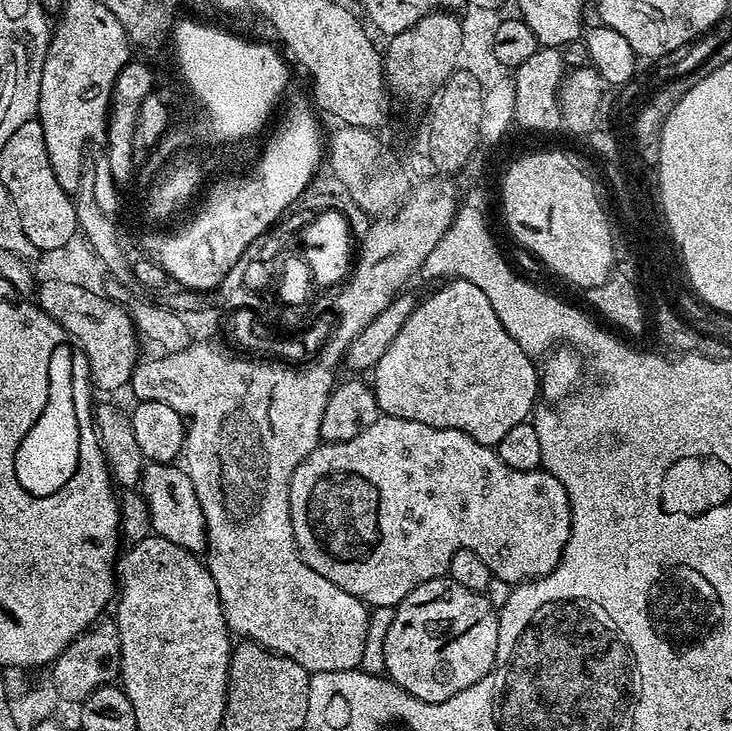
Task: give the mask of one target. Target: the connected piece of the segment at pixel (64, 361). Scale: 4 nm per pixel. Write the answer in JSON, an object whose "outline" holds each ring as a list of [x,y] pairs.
{"outline":[[[64,342],[57,343],[46,366],[48,390],[44,394],[44,409],[36,425],[26,430],[26,438],[14,454],[14,474],[32,496],[49,496],[74,478],[80,461],[80,423],[76,413],[76,356]]]}

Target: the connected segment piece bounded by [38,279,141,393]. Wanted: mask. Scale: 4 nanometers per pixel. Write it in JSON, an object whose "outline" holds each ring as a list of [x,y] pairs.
{"outline":[[[45,279],[38,288],[38,306],[46,314],[50,314],[50,318],[54,318],[56,324],[64,327],[65,333],[76,339],[75,347],[79,349],[83,356],[88,359],[87,375],[90,377],[91,383],[94,385],[95,391],[100,392],[116,392],[119,388],[127,389],[132,383],[132,372],[135,371],[140,356],[140,344],[138,339],[138,331],[134,320],[132,319],[129,309],[124,308],[120,304],[115,304],[112,300],[107,300],[107,295],[91,292],[90,290],[82,290],[82,286],[73,286],[66,282],[54,282]]]}

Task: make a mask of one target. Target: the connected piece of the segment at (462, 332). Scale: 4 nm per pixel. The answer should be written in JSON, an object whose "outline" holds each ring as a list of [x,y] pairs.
{"outline":[[[452,278],[433,296],[413,307],[402,330],[398,330],[398,338],[390,342],[386,354],[382,354],[376,364],[374,375],[376,401],[383,415],[406,418],[410,422],[426,422],[426,426],[435,428],[462,430],[470,434],[474,442],[489,446],[502,442],[512,427],[525,423],[533,415],[537,407],[536,396],[538,400],[540,392],[537,361],[528,356],[526,350],[510,338],[506,326],[498,322],[490,298],[486,298],[474,282],[459,278]]]}

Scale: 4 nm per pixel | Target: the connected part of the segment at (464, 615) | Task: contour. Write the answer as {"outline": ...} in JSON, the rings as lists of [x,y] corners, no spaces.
{"outline":[[[447,575],[422,582],[396,605],[384,632],[387,679],[422,702],[446,702],[478,682],[494,666],[500,617],[487,595],[458,586]]]}

